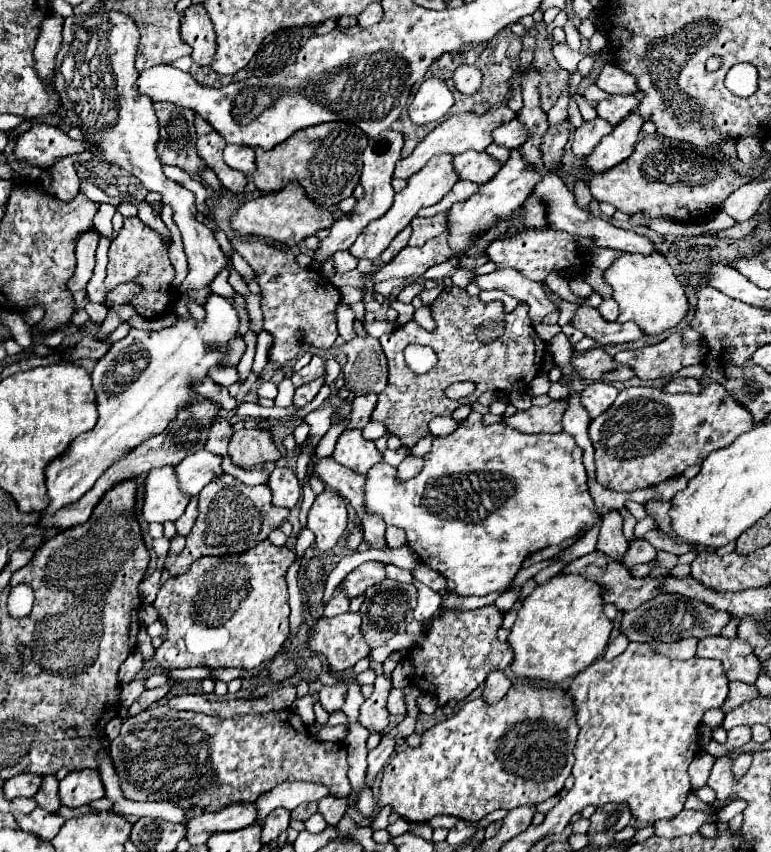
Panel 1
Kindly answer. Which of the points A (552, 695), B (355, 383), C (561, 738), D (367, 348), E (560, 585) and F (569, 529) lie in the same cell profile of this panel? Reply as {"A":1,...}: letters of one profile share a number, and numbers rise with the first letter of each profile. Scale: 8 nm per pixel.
{"A":1,"B":2,"C":1,"D":2,"E":3,"F":4}

